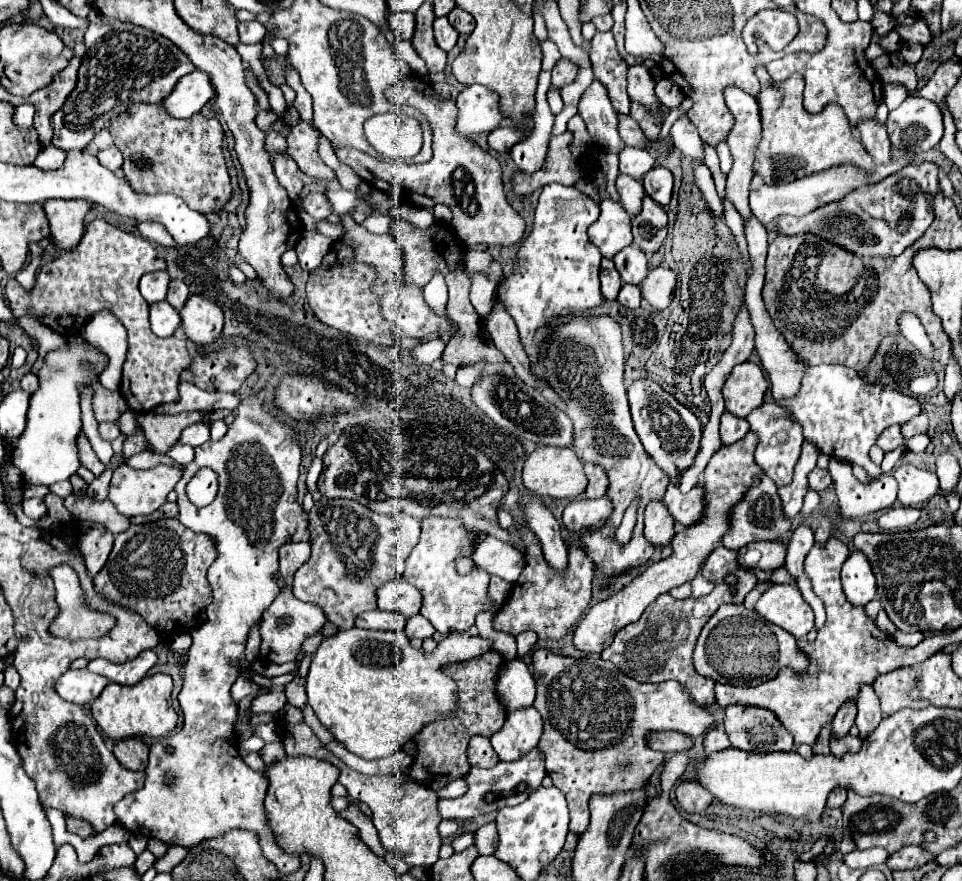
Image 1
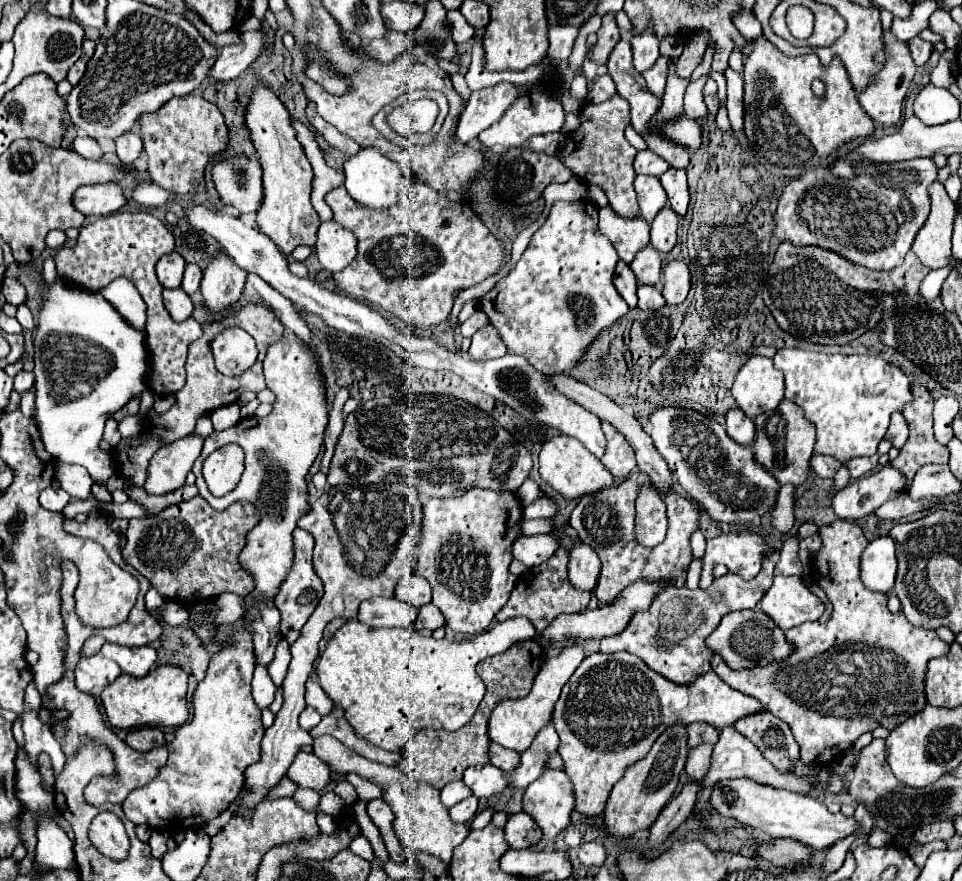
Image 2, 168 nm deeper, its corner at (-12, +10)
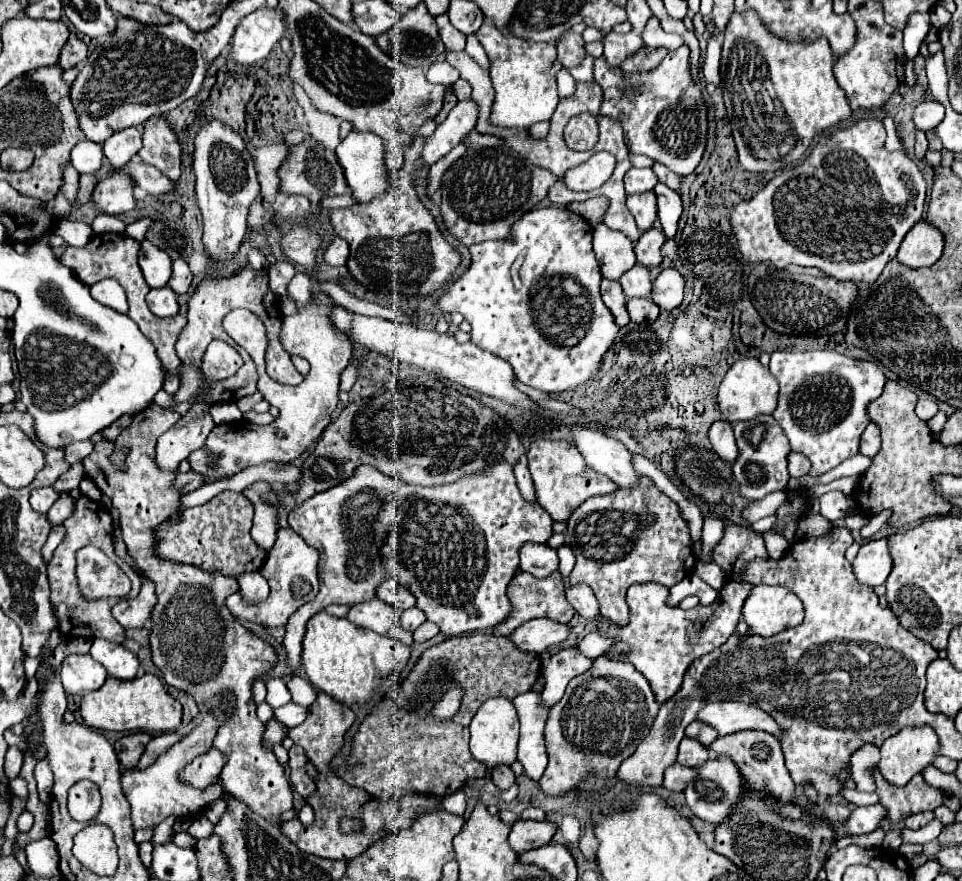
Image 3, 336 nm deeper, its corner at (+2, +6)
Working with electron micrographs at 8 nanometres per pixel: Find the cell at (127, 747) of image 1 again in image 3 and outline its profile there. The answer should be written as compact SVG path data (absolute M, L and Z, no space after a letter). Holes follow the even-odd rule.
M135 732L135 734L119 738L115 742L115 752L117 752L119 762L125 768L133 768L139 762L139 758L141 758L141 754L143 754L149 740L151 740L149 732Z

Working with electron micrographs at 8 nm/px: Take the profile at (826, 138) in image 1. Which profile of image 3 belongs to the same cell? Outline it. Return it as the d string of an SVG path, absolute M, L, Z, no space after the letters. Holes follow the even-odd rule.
M753 10L735 12L727 24L723 36L721 58L721 88L725 98L727 116L731 118L733 140L739 154L739 164L749 172L781 172L797 162L797 142L805 148L813 138L827 132L831 126L851 118L851 106L845 92L839 88L833 74L833 54L829 42L819 38L813 44L785 42L769 34Z

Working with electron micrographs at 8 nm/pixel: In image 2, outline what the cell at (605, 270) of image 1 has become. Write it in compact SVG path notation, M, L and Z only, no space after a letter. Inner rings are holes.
M617 262L615 274L613 274L613 284L617 292L623 296L623 300L629 304L629 308L637 306L637 282L635 274L631 274L631 268L625 262Z

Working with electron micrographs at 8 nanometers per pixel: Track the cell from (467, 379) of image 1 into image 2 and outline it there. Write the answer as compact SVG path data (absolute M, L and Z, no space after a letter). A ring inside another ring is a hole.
M487 324L473 334L469 354L473 358L499 358L499 356L507 354L507 348L503 348L503 342L499 342L495 328L491 324Z

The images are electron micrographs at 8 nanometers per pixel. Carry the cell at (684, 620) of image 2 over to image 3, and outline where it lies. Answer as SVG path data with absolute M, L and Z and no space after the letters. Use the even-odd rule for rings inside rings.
M647 582L635 584L627 590L629 622L617 626L609 618L597 618L597 632L613 638L613 646L605 652L607 658L631 662L651 684L651 690L657 694L657 702L669 700L681 688L683 676L695 658L709 654L721 646L733 632L741 618L743 602L751 592L749 582L727 582L719 592L713 604L695 606L691 610L681 610L679 606L669 606L667 596L669 588Z

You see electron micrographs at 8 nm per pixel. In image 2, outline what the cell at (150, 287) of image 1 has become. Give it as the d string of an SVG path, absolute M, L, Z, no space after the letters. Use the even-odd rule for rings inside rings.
M169 252L161 256L161 260L157 262L157 278L165 288L179 288L183 270L185 270L185 260L177 252Z

